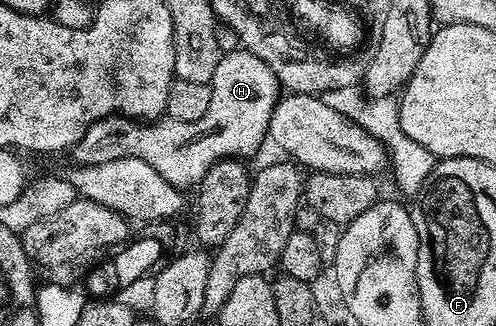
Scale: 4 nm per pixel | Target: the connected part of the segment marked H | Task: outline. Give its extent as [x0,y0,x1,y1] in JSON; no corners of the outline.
[70,47,282,190]

